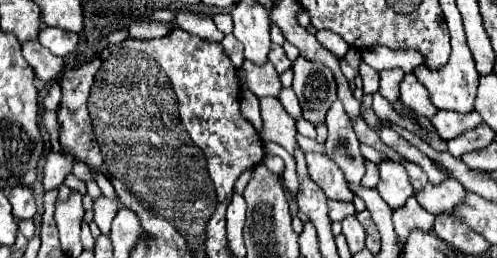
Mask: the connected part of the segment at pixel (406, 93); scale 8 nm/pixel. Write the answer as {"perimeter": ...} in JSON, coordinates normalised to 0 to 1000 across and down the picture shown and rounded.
{"perimeter":[[[817,283],[809,322],[805,322],[805,391],[825,415],[833,438],[853,446],[861,461],[869,461],[877,446],[877,407],[869,407],[865,391],[865,360],[857,353],[857,337],[837,314],[837,298],[829,283]]]}

